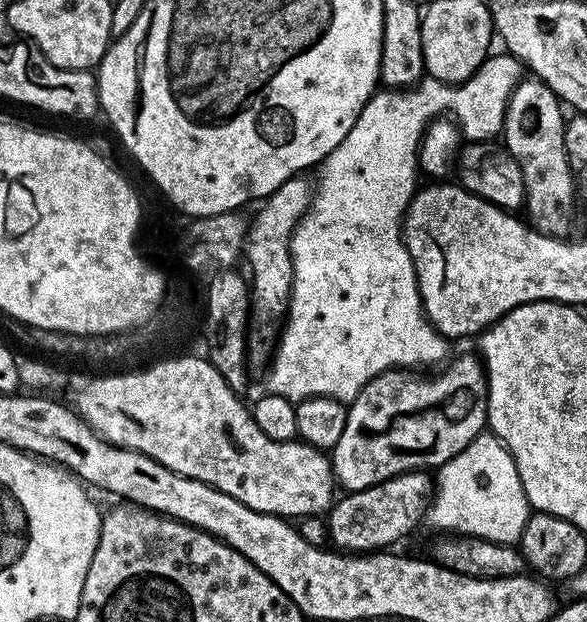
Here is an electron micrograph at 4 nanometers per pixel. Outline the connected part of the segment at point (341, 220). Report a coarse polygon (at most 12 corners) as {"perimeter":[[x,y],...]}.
{"perimeter":[[523,62],[374,93],[293,236],[268,392],[437,361],[406,225],[425,129],[502,136]]}

